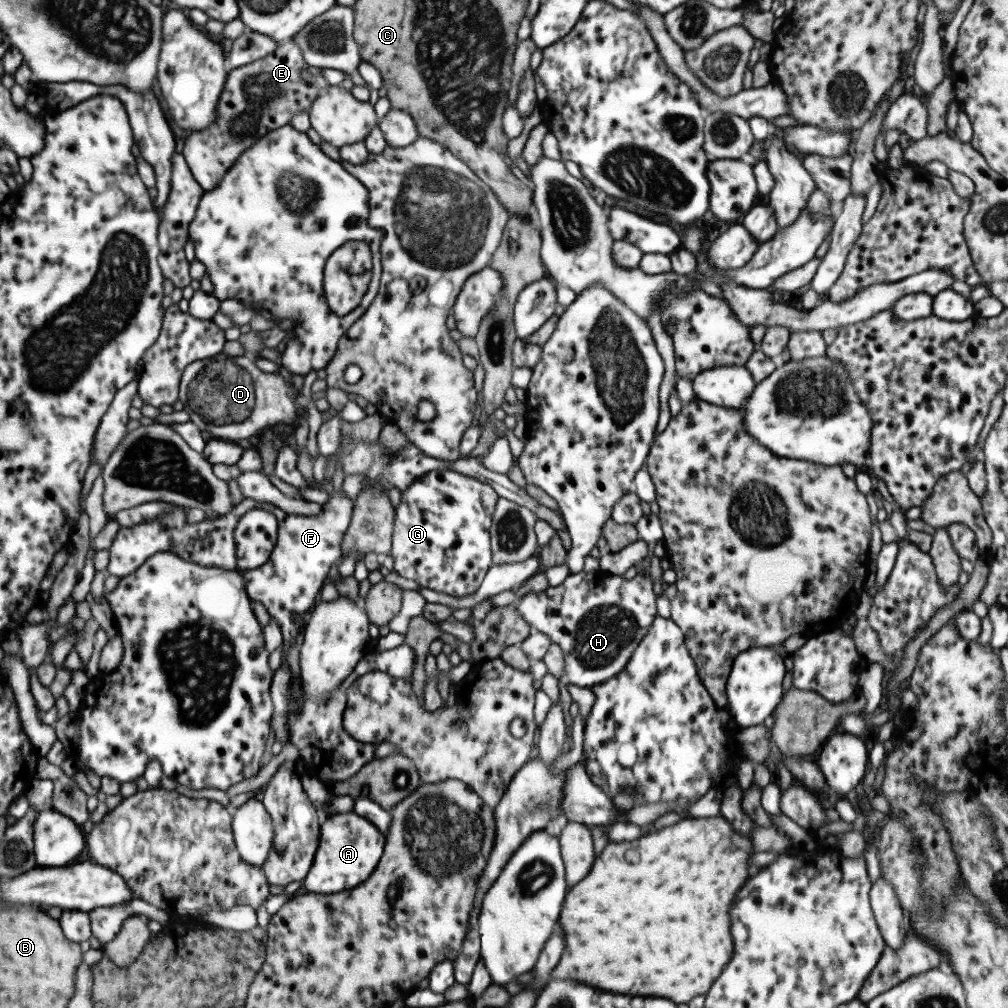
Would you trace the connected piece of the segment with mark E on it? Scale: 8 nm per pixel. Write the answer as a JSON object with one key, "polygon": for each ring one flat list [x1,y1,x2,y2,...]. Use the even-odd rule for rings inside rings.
{"polygon":[[293,40,278,44,264,58,233,68,220,93,213,125,186,136,182,156,196,183,205,191,214,190,244,150,270,131,288,125,296,113,310,112,316,97,330,85,321,72,322,68,307,64]]}

